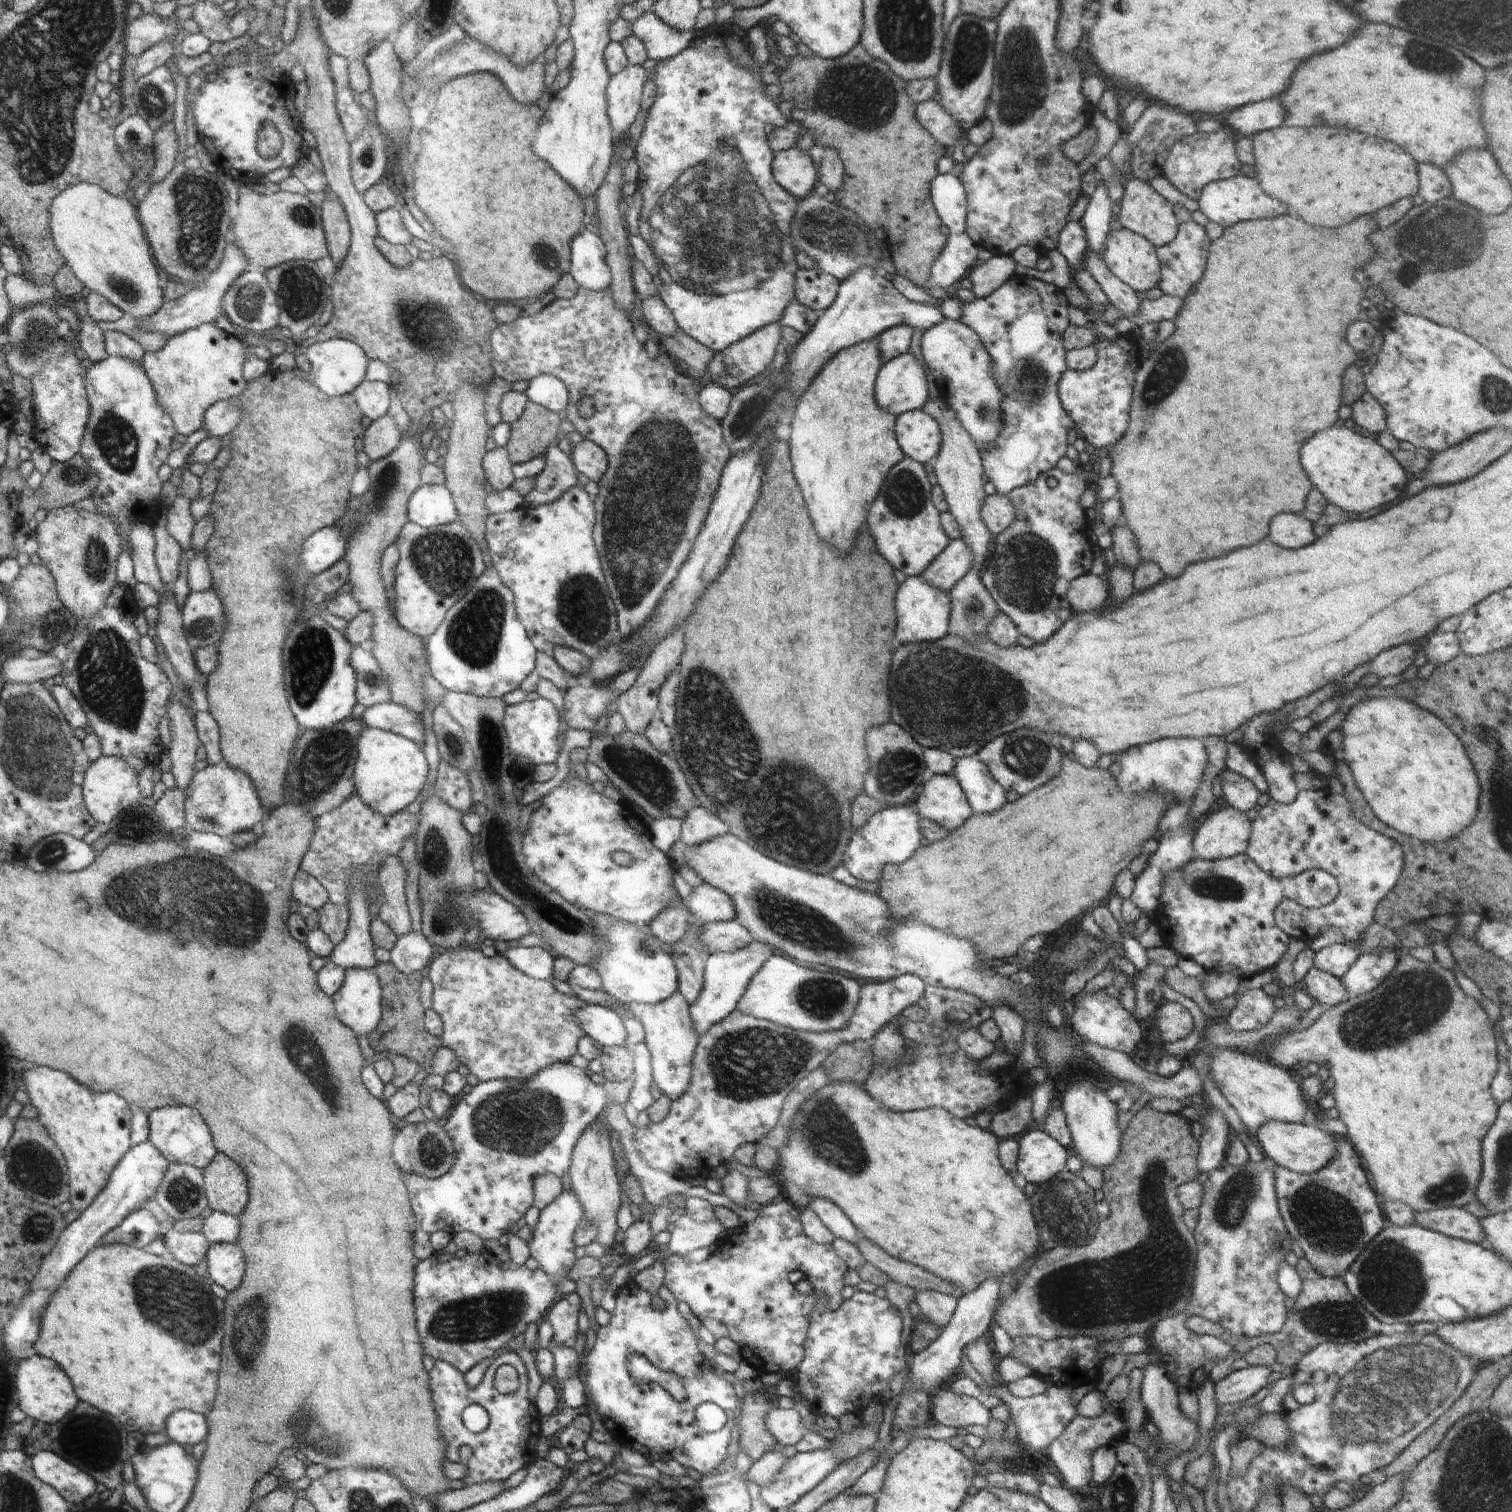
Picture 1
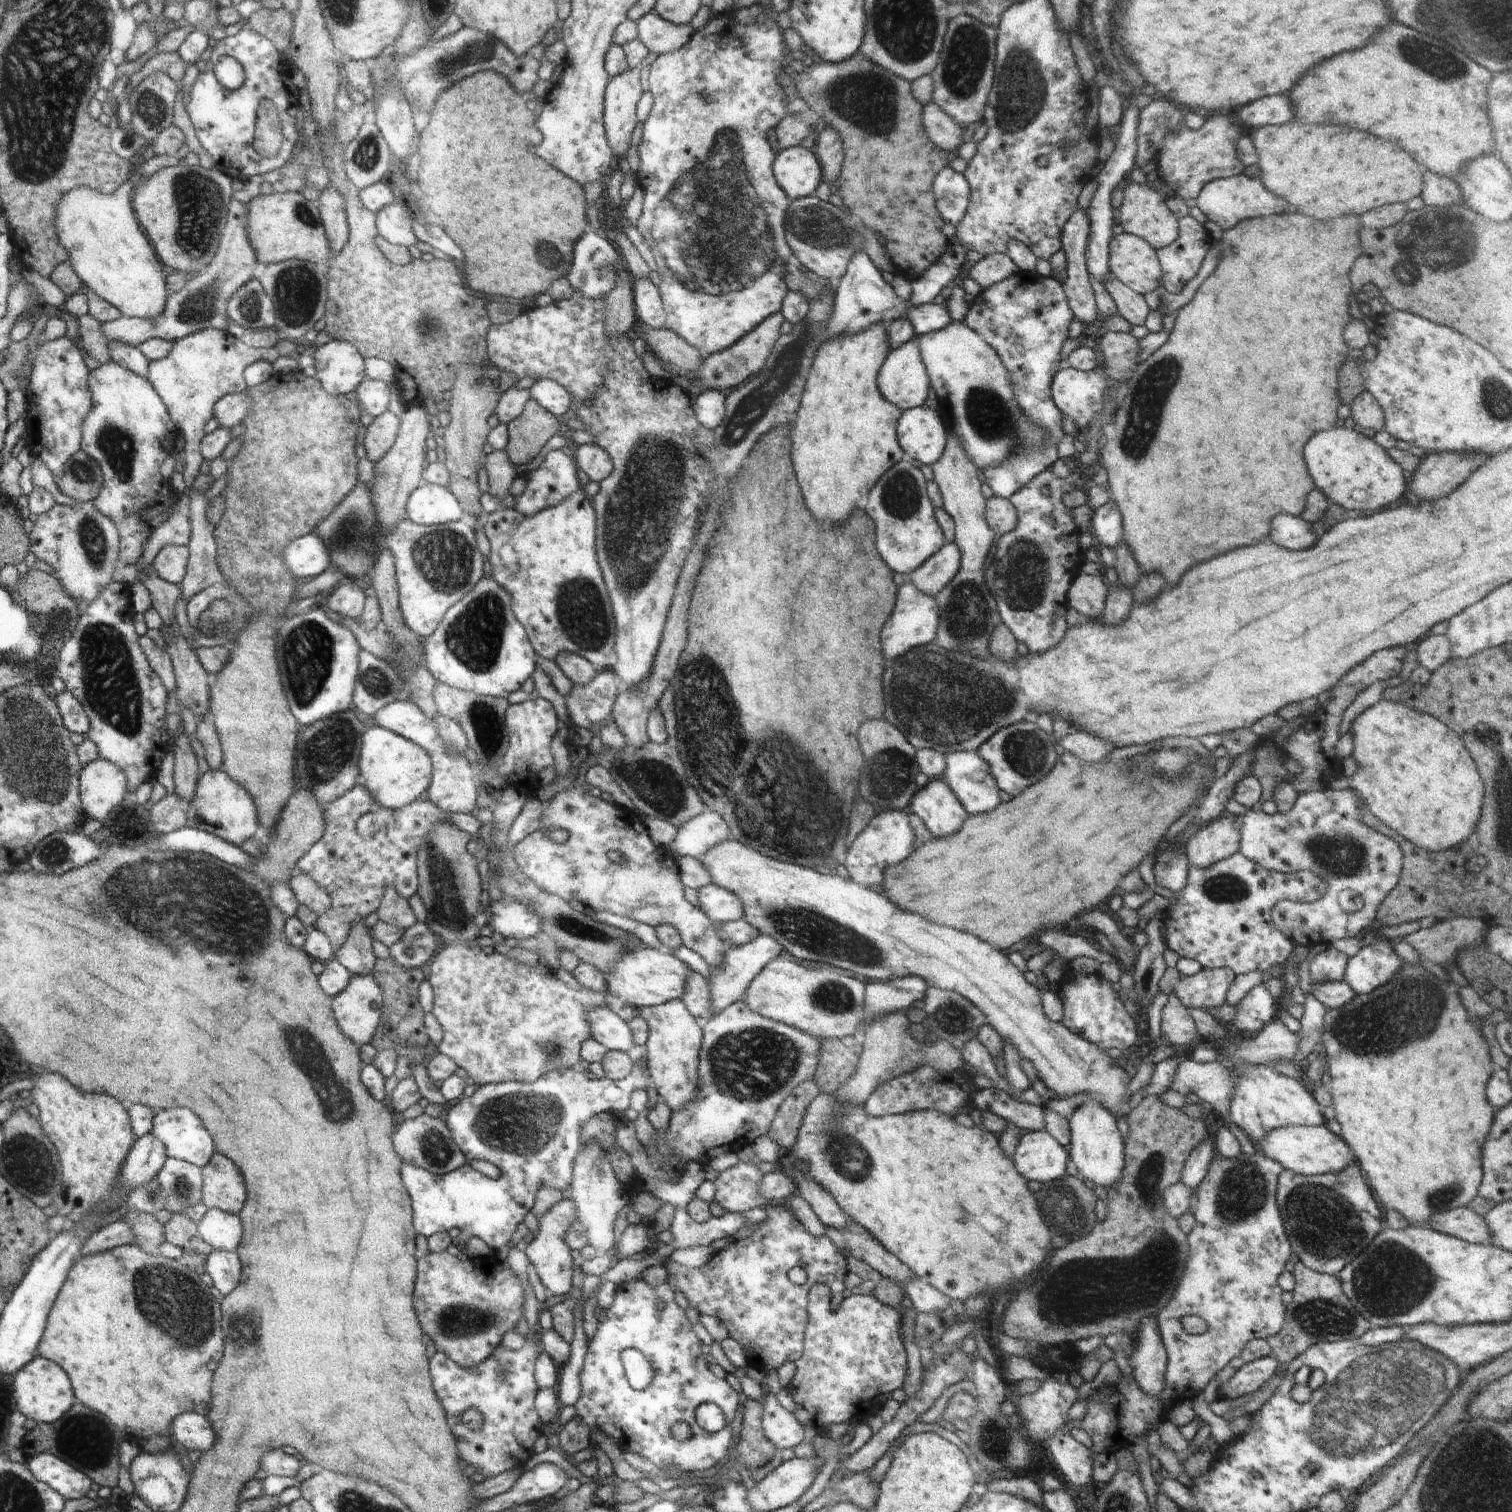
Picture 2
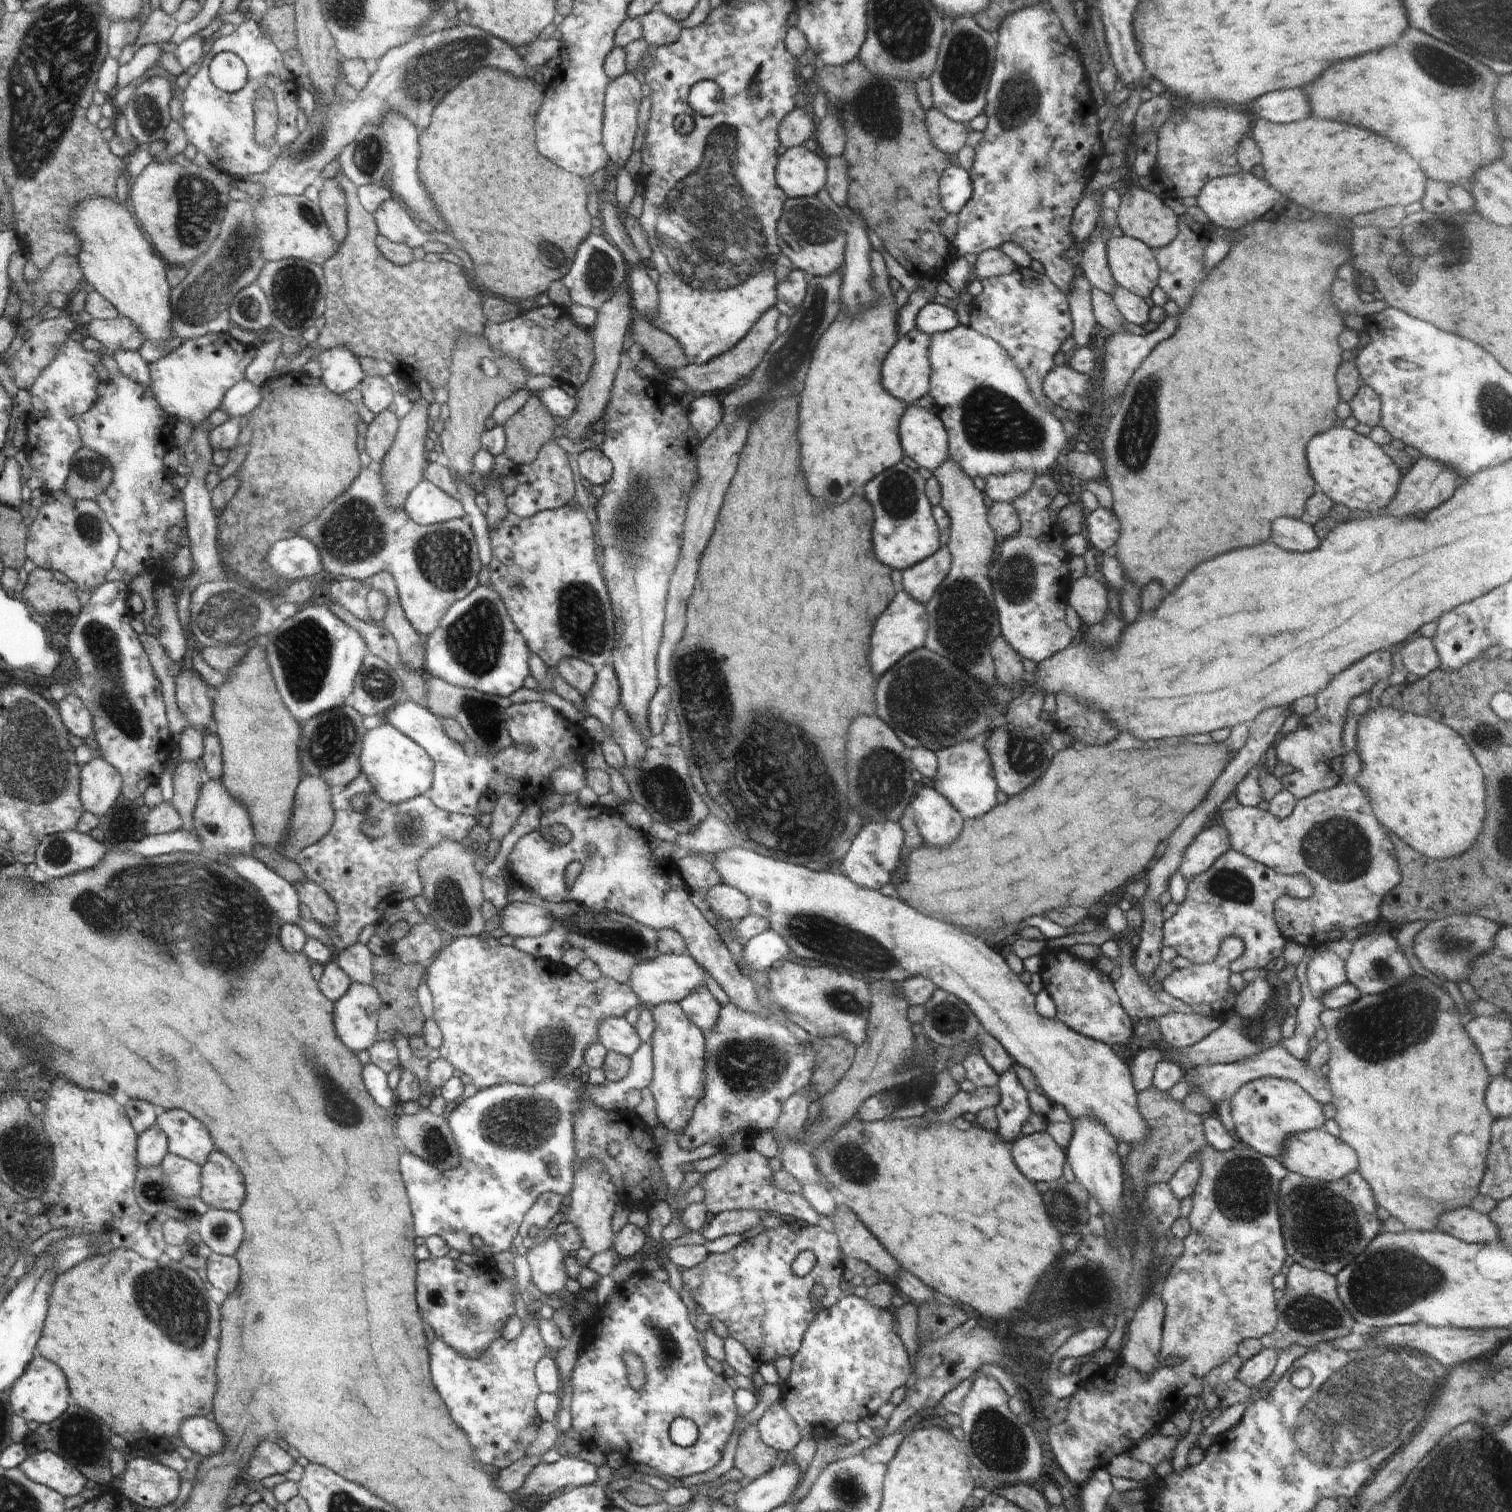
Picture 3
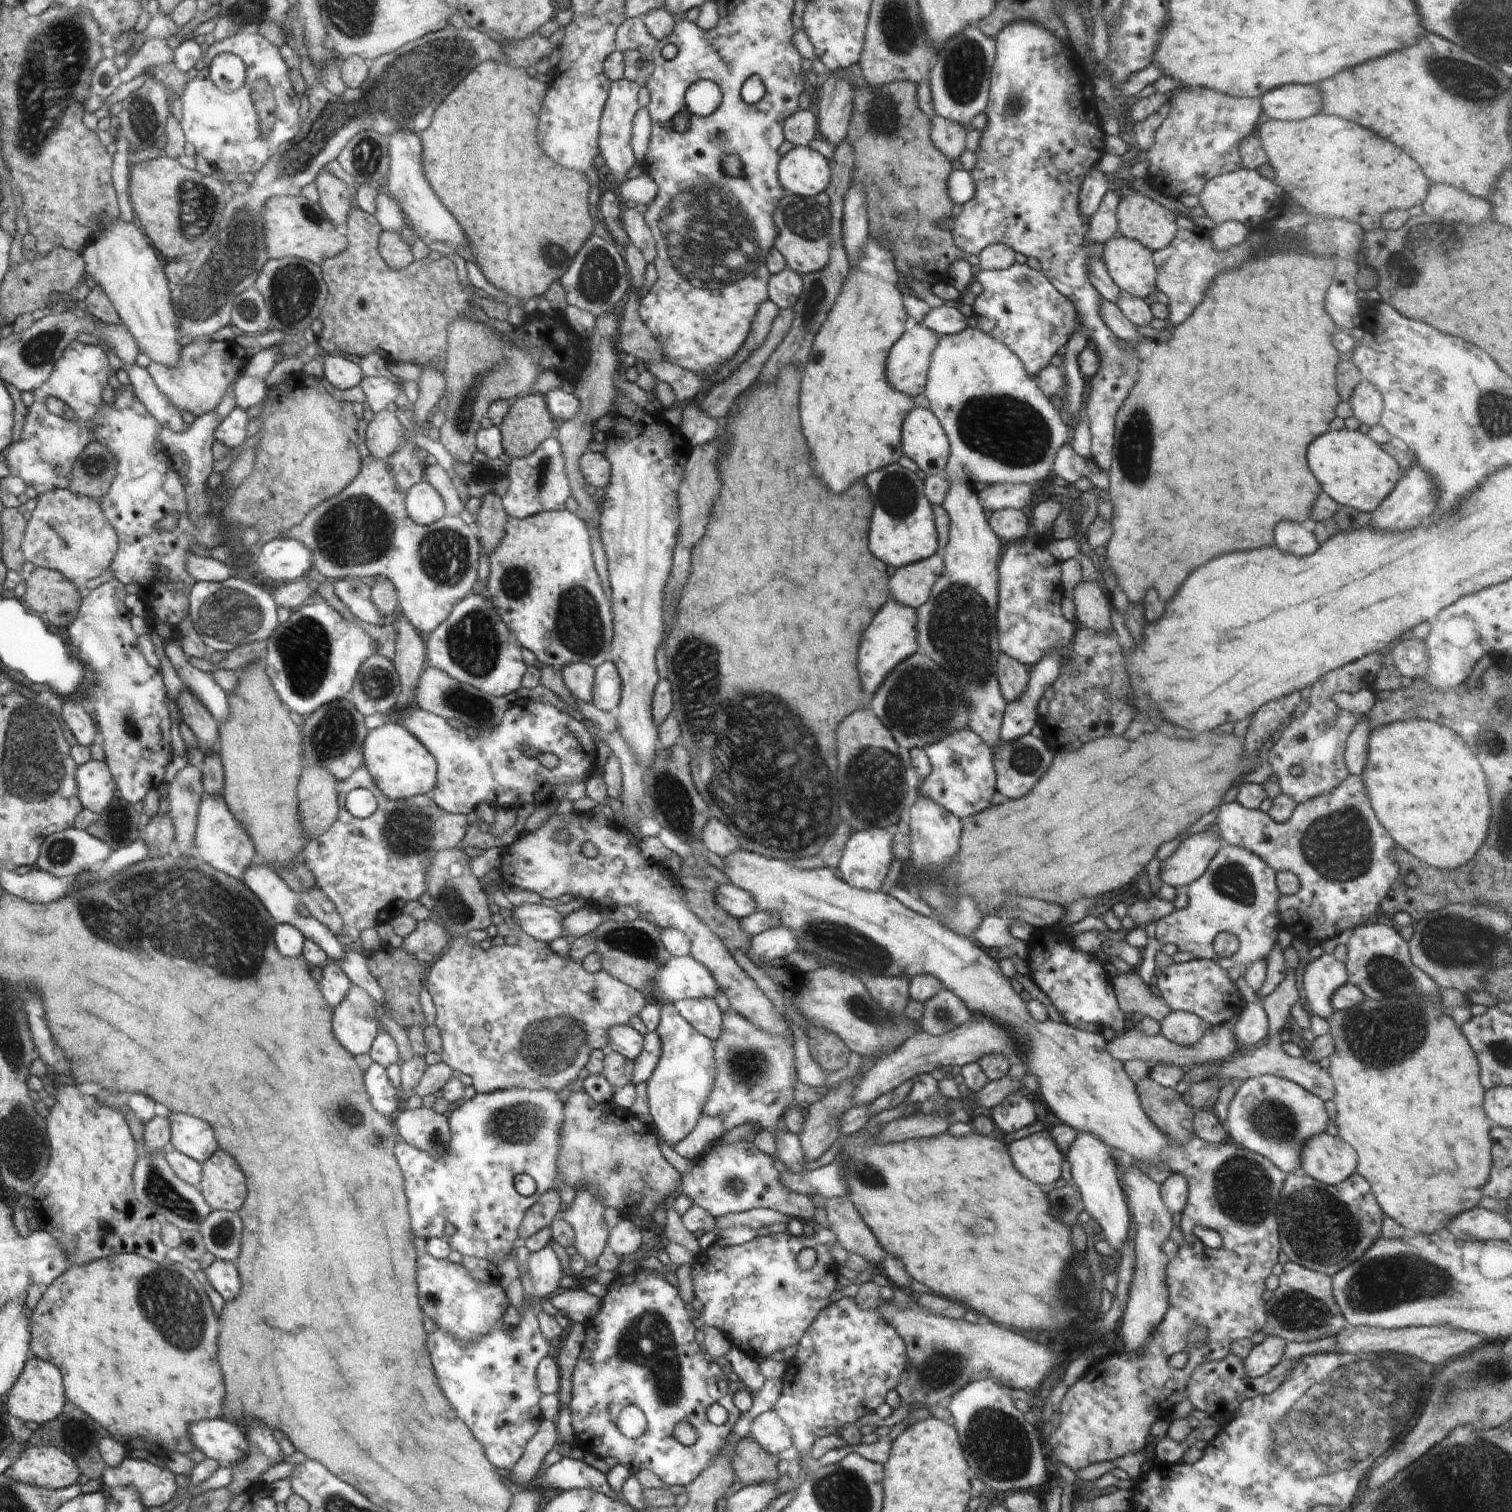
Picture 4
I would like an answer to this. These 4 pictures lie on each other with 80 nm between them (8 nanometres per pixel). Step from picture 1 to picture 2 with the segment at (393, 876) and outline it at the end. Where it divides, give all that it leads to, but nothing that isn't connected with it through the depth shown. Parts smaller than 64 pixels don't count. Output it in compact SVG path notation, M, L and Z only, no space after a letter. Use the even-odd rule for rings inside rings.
M398 892L386 893L382 904L376 911L380 921L401 928L403 931L418 922L410 905L408 905L408 899Z

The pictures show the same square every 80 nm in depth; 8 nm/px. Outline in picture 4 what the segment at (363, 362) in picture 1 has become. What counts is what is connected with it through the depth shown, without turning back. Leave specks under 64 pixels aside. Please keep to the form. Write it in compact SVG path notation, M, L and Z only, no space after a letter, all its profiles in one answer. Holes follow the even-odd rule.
M321 353L324 377L338 390L348 390L359 385L364 378L358 364L346 359L340 353Z

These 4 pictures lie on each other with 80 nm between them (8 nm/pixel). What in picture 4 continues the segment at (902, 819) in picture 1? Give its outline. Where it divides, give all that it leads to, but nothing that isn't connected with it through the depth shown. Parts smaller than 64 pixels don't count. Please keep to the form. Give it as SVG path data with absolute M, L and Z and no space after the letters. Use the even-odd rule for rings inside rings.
M872 826L868 830L851 833L839 860L836 873L850 886L869 891L880 891L880 886L886 880L886 874L890 872L890 865L894 858L892 832Z

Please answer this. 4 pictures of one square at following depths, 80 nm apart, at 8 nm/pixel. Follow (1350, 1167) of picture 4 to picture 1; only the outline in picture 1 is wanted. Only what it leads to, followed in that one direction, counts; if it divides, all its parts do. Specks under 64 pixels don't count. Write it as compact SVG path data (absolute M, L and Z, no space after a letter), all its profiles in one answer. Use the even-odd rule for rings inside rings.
M1268 1121L1257 1131L1250 1132L1250 1137L1256 1144L1256 1150L1271 1159L1272 1163L1297 1173L1312 1174L1324 1168L1336 1156L1336 1138L1312 1124Z

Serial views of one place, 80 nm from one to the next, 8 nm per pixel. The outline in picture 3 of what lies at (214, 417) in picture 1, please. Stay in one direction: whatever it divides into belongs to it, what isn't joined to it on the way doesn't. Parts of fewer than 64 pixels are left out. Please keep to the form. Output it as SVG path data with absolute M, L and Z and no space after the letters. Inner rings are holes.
M245 378L238 385L234 385L223 398L221 408L226 411L229 418L242 418L252 412L261 402L259 387L255 387Z

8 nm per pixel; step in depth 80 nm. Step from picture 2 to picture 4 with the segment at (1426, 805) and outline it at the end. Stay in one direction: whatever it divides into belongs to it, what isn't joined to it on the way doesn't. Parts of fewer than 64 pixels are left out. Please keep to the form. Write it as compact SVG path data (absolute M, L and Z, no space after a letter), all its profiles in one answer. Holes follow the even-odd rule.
M1423 718L1375 726L1368 735L1368 757L1361 773L1371 807L1397 845L1437 869L1453 869L1472 860L1489 829L1492 814L1487 778L1472 749L1450 727Z

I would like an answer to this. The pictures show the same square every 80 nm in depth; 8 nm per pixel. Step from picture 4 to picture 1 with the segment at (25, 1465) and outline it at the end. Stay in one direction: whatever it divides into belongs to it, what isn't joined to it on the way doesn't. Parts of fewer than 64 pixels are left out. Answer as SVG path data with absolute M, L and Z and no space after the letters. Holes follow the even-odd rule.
M50 1450L37 1452L31 1457L31 1462L35 1474L55 1487L68 1502L80 1504L96 1490L96 1482L87 1471L80 1470L75 1463L68 1462Z

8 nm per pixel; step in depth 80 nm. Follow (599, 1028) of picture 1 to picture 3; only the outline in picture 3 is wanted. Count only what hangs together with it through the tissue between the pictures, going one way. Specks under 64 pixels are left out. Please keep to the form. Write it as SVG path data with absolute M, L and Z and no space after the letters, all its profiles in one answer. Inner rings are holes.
M608 1017L600 1026L599 1042L608 1051L614 1051L630 1057L641 1045L635 1028L622 1017Z

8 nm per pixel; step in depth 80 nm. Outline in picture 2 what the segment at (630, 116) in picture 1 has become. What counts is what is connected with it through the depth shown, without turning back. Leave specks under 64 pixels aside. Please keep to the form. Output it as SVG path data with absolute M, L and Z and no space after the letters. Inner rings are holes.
M640 68L610 77L606 88L605 128L612 150L626 158L631 134L638 122L637 104L642 94Z

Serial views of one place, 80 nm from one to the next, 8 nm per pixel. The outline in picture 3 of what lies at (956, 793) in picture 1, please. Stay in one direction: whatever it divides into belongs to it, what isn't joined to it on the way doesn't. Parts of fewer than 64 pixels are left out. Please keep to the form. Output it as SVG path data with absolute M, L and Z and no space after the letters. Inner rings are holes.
M930 782L921 784L912 800L911 809L924 845L950 845L960 834L964 818Z

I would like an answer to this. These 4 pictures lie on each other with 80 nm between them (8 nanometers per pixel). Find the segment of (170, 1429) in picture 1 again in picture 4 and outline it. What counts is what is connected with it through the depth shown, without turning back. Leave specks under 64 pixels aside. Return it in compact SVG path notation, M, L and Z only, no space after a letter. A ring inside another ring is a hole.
M226 1419L196 1422L188 1434L200 1457L212 1458L221 1464L226 1461L229 1465L246 1458L246 1434Z

